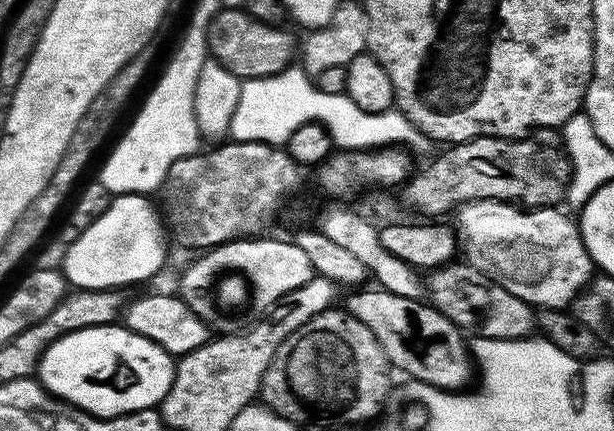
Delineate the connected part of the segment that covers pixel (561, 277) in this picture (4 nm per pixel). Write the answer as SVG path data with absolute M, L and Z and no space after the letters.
M496 200L464 203L456 211L456 234L461 249L466 249L465 261L496 284L508 288L512 296L520 296L520 300L529 302L531 307L547 310L569 307L574 297L588 285L596 267L582 242L577 221L560 211L558 208L523 208L512 202Z

